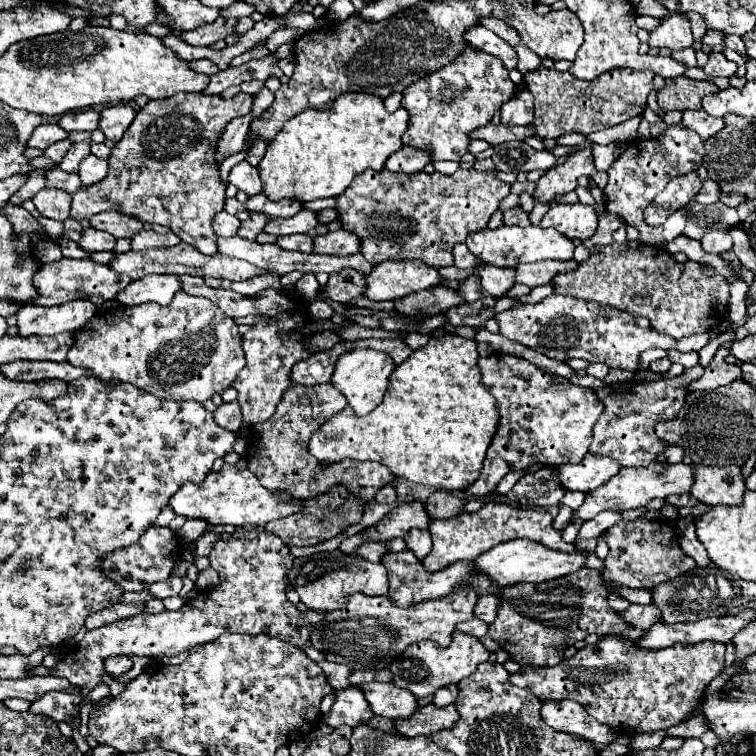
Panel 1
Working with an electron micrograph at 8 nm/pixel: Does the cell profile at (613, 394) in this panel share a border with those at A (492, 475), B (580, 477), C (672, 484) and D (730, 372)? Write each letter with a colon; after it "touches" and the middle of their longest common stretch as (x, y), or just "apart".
A: touches (597, 419)
B: touches (606, 456)
C: touches (640, 465)
D: touches (696, 379)

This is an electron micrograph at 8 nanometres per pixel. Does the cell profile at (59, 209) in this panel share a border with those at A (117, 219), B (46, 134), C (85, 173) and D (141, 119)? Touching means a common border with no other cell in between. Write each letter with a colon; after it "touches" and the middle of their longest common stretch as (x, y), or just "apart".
A: apart
B: apart
C: apart
D: touches (70, 205)

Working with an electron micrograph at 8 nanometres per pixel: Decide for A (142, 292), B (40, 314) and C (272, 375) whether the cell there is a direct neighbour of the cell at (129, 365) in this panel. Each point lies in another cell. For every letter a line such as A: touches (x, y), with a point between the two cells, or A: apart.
A: touches (152, 301)
B: touches (85, 322)
C: touches (208, 299)

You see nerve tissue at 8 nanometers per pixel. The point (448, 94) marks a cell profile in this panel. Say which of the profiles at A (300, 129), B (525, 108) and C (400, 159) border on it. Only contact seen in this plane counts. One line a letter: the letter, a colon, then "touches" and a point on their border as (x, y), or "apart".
A: touches (407, 123)
B: touches (507, 100)
C: touches (419, 149)

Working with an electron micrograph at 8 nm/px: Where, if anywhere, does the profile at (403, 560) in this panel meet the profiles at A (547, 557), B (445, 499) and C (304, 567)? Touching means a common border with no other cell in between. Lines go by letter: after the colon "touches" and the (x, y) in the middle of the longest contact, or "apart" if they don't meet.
A: touches (486, 575)
B: apart
C: touches (386, 576)

